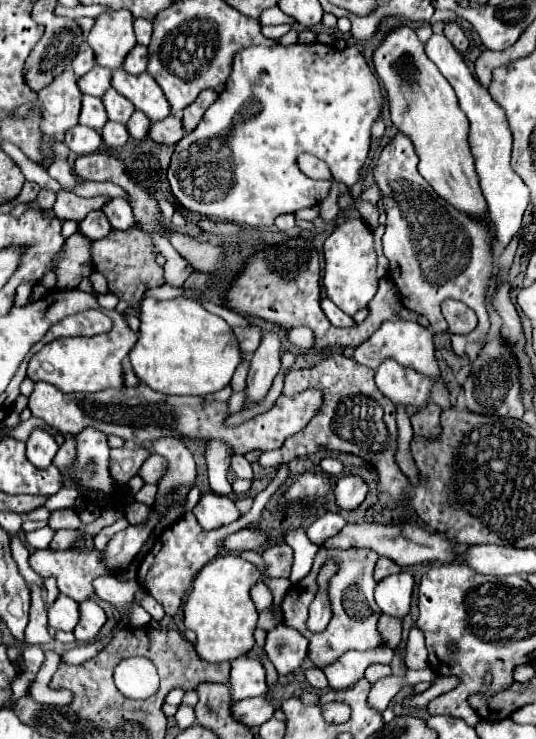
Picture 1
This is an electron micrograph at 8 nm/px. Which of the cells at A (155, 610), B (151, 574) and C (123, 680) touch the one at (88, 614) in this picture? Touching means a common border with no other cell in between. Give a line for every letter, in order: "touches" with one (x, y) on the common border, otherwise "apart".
A: apart
B: apart
C: apart

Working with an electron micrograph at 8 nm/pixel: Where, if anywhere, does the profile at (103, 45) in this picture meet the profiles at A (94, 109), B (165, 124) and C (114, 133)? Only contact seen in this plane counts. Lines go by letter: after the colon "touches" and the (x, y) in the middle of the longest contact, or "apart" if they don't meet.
A: apart
B: apart
C: apart

